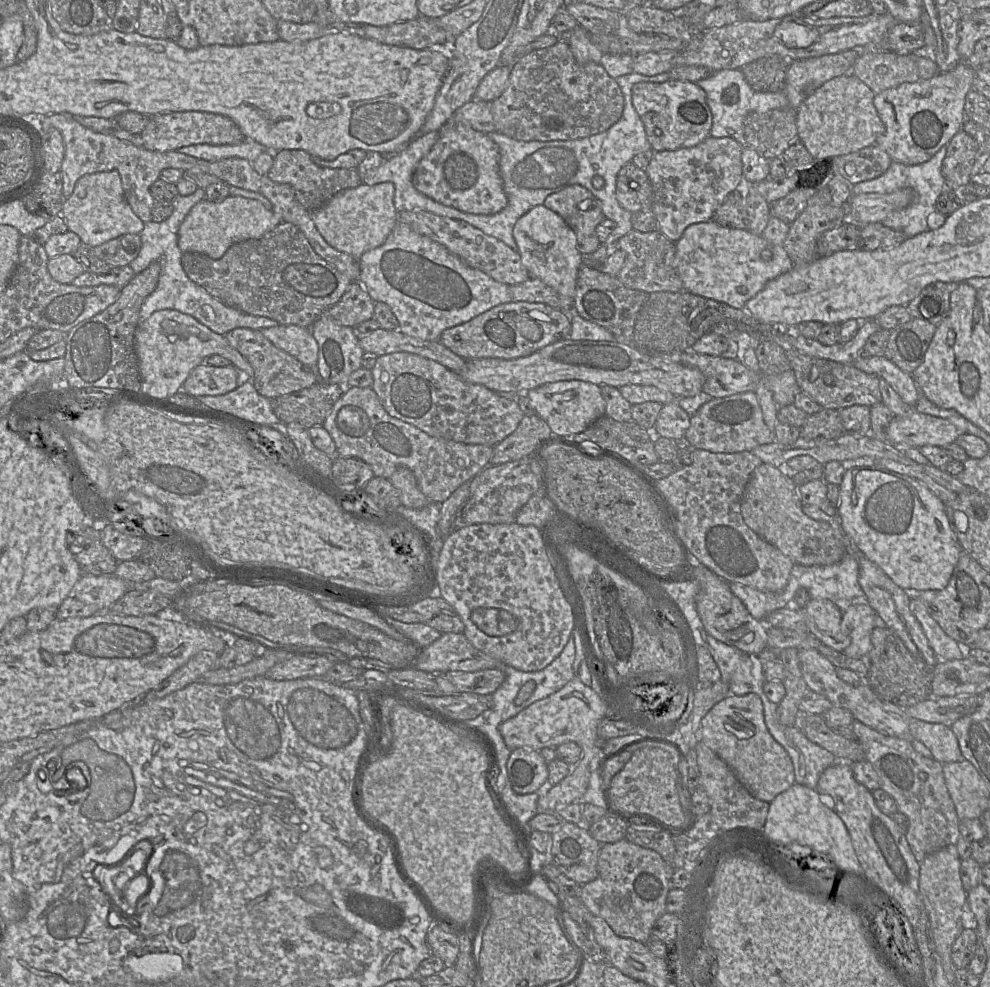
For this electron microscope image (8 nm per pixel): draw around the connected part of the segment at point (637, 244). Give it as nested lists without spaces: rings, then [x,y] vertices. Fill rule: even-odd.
[[[633,229],[621,237],[614,247],[625,253],[623,267],[616,277],[626,287],[647,293],[684,291],[675,267],[675,243],[659,230],[643,233]]]

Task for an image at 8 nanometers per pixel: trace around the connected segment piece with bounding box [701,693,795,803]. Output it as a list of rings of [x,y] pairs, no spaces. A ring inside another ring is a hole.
[[[754,693],[732,695],[715,704],[701,721],[701,741],[727,764],[738,781],[758,800],[770,803],[795,783],[792,761],[768,731],[762,701]]]

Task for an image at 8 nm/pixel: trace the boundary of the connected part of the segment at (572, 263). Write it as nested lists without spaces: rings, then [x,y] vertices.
[[[544,205],[531,208],[522,215],[513,228],[513,238],[517,244],[522,264],[530,278],[540,279],[551,287],[559,297],[559,310],[571,315],[578,272],[583,264],[583,255],[577,250],[575,232],[554,211]]]

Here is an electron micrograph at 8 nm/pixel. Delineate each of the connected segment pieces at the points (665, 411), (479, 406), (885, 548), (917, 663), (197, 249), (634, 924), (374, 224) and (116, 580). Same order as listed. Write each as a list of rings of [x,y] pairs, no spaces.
[[[677,399],[662,406],[653,430],[654,436],[662,436],[678,442],[684,442],[684,436],[690,426],[691,416],[680,407]]]
[[[394,352],[378,356],[371,371],[373,389],[385,410],[437,438],[494,447],[513,433],[524,417],[516,401],[469,383],[444,365],[417,354]]]
[[[882,465],[847,466],[840,484],[838,519],[857,552],[876,564],[906,592],[944,589],[962,553],[945,511],[945,504],[914,478],[888,470]]]
[[[886,626],[873,629],[866,683],[880,699],[901,708],[913,706],[932,696],[932,677],[933,669],[912,655],[893,630]]]
[[[228,196],[222,202],[211,202],[204,199],[193,206],[178,231],[178,247],[182,253],[198,253],[211,259],[221,258],[234,244],[256,240],[273,230],[282,222],[272,210],[267,210],[259,201],[241,196]]]
[[[627,839],[601,845],[598,876],[582,885],[580,900],[594,916],[603,918],[621,937],[645,943],[657,919],[666,912],[666,898],[674,872],[659,853]]]
[[[391,182],[372,186],[361,183],[356,188],[337,193],[323,206],[310,212],[317,230],[330,246],[359,260],[365,252],[381,246],[397,224],[398,213],[394,207],[394,185]]]
[[[83,574],[71,595],[84,604],[98,606],[99,611],[104,612],[132,589],[132,585],[114,574]]]

